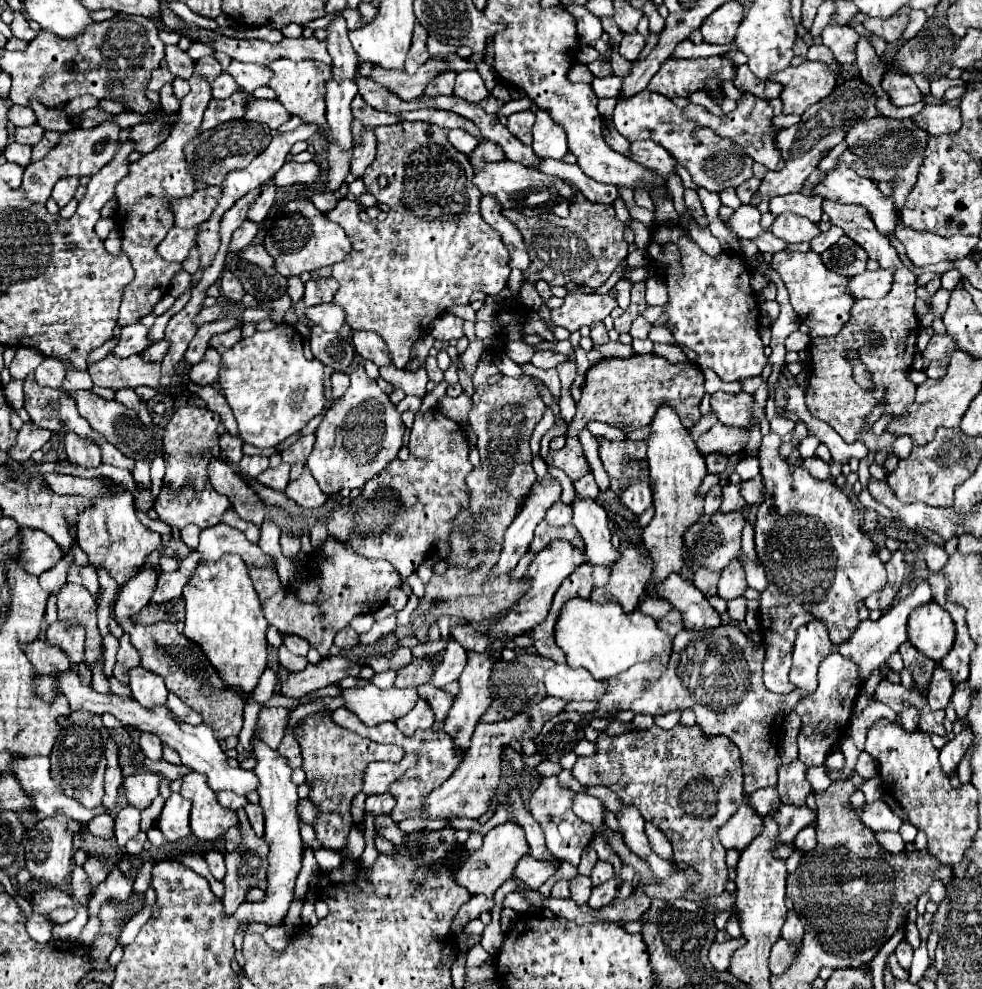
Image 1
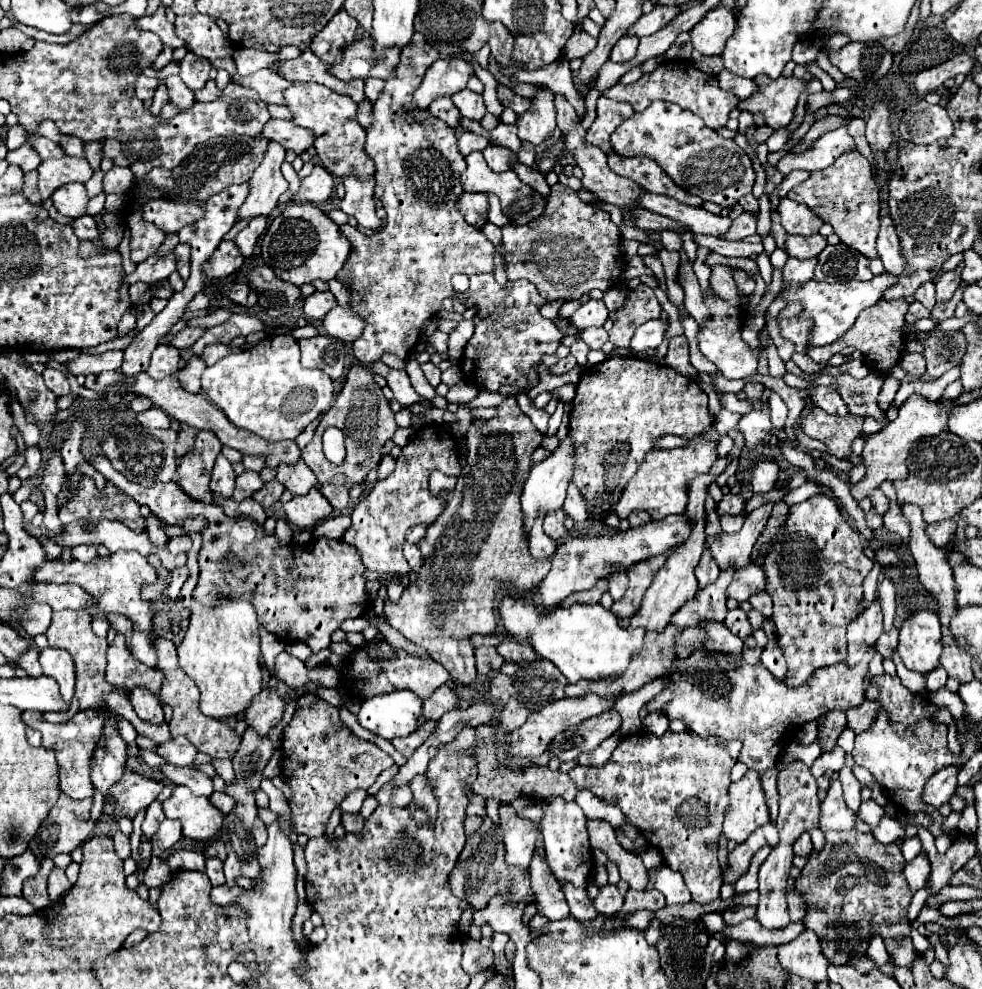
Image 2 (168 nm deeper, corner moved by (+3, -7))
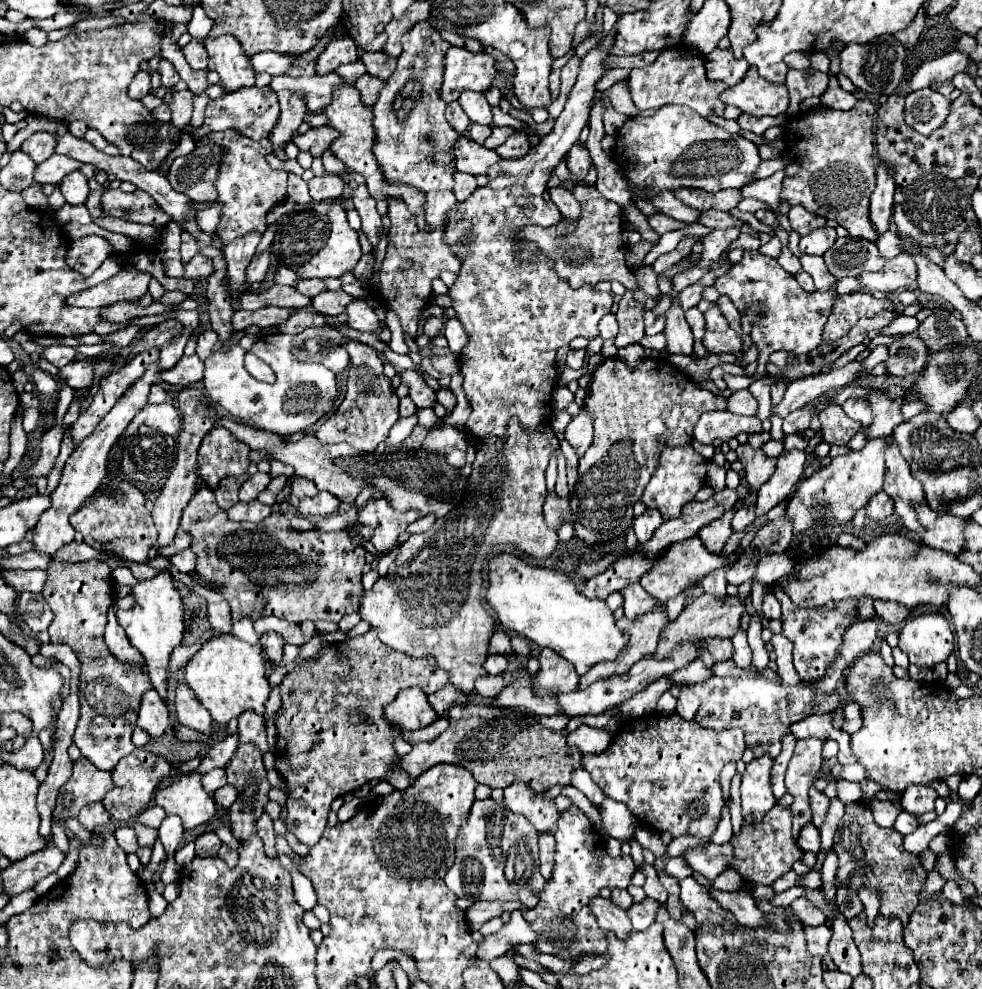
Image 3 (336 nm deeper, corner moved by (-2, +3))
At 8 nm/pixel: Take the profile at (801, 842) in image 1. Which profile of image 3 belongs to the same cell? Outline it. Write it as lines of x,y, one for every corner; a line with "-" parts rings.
812,822
802,828
802,832
798,836
798,846
804,852
814,852
814,854
820,850
820,832

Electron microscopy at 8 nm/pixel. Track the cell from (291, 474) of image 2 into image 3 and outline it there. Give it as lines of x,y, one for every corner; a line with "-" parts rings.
294,476
290,480
290,488
292,488
292,494
302,498
302,496
316,496
318,494
318,488
312,480
306,480
306,478
300,478
300,476

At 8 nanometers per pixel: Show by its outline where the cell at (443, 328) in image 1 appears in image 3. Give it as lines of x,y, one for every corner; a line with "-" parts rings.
430,316
430,318
426,320
426,324
424,324
424,334
426,334
428,338
438,336
442,330
444,330
444,322
442,322
442,318
434,318
434,316

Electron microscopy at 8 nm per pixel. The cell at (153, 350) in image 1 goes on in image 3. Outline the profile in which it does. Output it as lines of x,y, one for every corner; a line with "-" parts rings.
178,336
176,340
170,340
170,342
166,342
166,344
160,348
160,362
158,362
158,370
160,370
160,372
172,368
172,366
182,358
186,340
188,340
188,336

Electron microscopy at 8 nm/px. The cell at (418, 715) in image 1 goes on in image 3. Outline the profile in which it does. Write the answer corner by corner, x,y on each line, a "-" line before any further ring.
438,718
434,720
430,726
426,728
420,728
420,730
414,730
414,732
402,732
402,738
408,742
408,744
418,744
418,742
432,742
436,740
444,730
448,728
448,718

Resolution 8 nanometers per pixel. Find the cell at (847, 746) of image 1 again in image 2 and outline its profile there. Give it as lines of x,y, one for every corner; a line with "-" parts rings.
831,780
829,794
821,802
819,828
823,832
827,832
827,830
851,830
851,828
855,828
853,820
855,820
855,814
845,806
841,782
839,780

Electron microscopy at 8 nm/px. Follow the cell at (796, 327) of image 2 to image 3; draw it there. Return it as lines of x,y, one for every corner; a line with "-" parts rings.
758,252
744,254
744,258
738,264
734,264
724,276
716,278
714,286
720,294
726,294
740,312
744,312
748,306
752,306
756,302
762,302
768,308
768,312
754,324
754,328
750,332
754,344
760,350
758,370
752,378
725,374
723,379
732,393
742,390
742,388
748,388
758,378
758,374
764,374
768,356
772,352
776,352
776,350
786,350
786,352
794,352
794,354
812,352
822,342
822,328
824,328
824,324
830,316
830,310
832,310
832,304
836,300
836,290
830,290
830,292
802,290
802,286
794,280
794,276
790,272
786,272
776,262
776,258
762,256

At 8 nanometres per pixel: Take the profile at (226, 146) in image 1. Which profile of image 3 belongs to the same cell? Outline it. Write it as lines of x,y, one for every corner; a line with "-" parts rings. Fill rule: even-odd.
202,144
196,146
188,156
180,156
172,162
168,180
176,192
186,194
190,200
208,204
218,198
214,182
220,170
220,158
224,156
224,146
218,144
-
194,152
194,158
192,158

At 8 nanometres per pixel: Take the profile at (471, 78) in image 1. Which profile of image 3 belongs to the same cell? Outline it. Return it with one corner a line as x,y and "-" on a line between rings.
466,90
466,92
462,92
462,96
458,98
458,102
460,102
460,106
464,108
464,112
468,114
468,118
470,118
472,122
492,124
490,104
488,104
488,100
484,98
484,94

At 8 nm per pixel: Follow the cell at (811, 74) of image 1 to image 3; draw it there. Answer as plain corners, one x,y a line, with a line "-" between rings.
750,68
748,76
744,76
744,80
740,84
736,84
720,94
720,100
724,100
726,104
732,104
732,106
738,106
742,112
746,112
750,116
782,116
788,108
788,88
786,88
786,84
774,84
774,82
762,78
756,68

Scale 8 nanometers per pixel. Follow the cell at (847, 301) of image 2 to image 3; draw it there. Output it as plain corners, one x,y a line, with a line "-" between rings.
898,254
896,258
888,260
882,270
862,272
856,278
862,286
866,286
870,290
896,292
896,290
908,288
916,280
916,264
912,264
910,256

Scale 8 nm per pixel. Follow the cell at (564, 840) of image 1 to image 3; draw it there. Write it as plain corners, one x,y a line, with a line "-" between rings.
576,804
560,812
554,838
556,866
552,878
540,894
540,904
534,910
528,910
524,918
538,934
536,948
540,952
556,954
556,950
564,948
570,954
600,954
604,952
608,942
604,938
604,930
600,930
596,918
588,912
588,900
592,900
592,896
598,896
602,888
626,888
632,874
636,872
636,866
632,862
632,856
610,858
606,854
604,838
594,832
588,816

